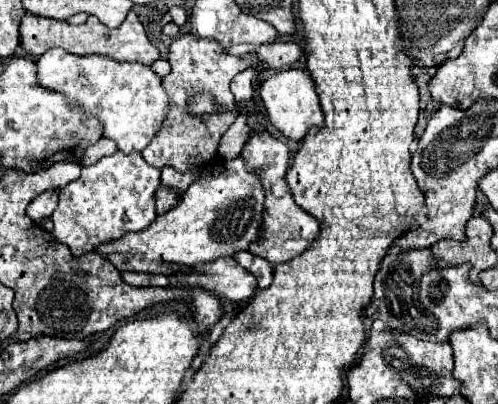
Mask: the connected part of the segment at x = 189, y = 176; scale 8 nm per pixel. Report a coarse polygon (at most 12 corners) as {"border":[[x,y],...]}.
{"border":[[165,166],[161,184],[177,194],[197,180],[199,168],[179,172]]}

